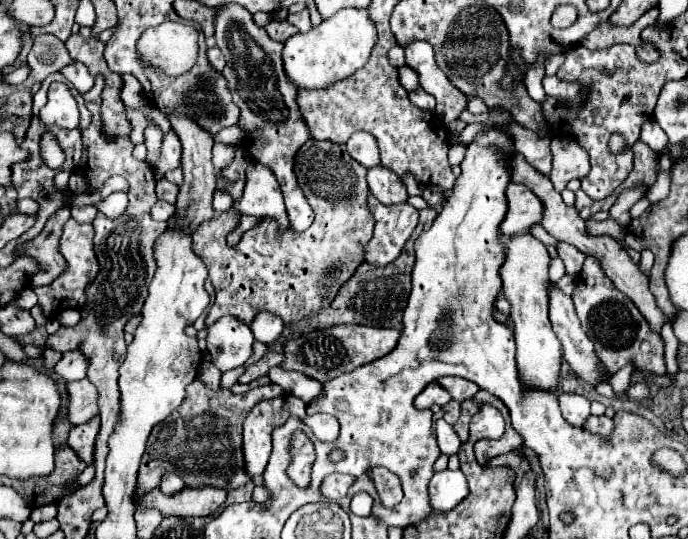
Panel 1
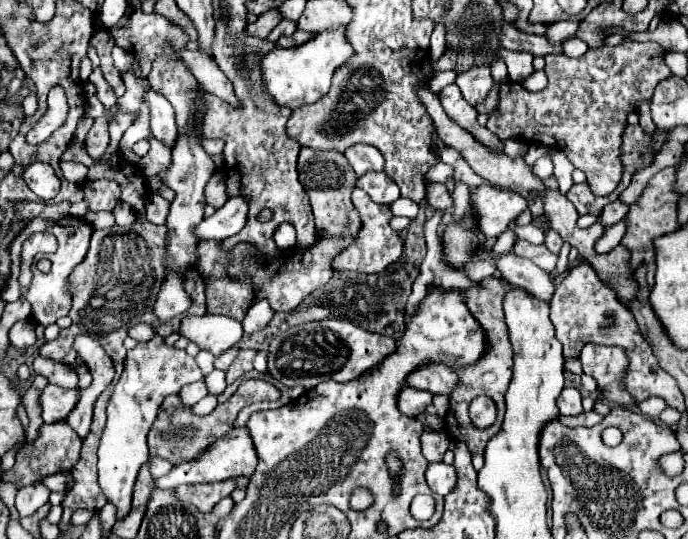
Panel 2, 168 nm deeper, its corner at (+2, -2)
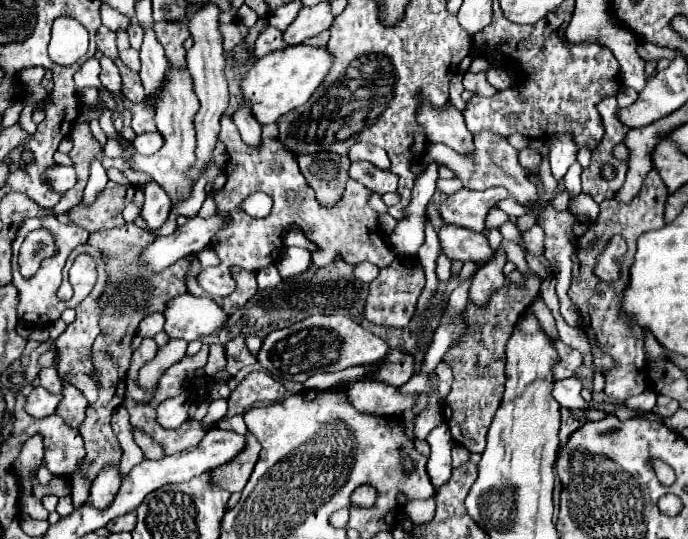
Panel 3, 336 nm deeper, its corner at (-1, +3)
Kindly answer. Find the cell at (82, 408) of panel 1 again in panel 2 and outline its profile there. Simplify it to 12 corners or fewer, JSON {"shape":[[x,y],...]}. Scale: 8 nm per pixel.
{"shape":[[47,385],[39,397],[45,423],[67,419],[77,389]]}

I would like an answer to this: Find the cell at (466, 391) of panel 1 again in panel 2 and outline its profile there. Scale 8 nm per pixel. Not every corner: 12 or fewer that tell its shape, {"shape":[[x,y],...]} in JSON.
{"shape":[[443,363],[411,371],[407,387],[449,395],[457,375]]}

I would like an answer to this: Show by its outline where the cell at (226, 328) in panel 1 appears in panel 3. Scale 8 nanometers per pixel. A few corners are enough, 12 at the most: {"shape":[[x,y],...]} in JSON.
{"shape":[[184,294],[168,302],[164,330],[186,342],[228,324],[210,298]]}

